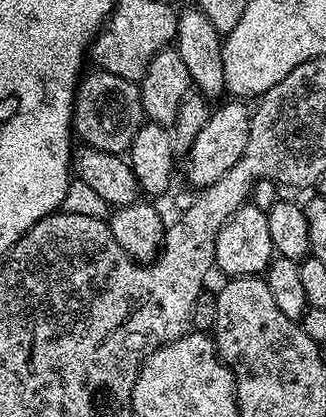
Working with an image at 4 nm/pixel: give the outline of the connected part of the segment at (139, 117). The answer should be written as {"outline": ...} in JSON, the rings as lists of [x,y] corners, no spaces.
{"outline":[[[94,69],[92,73],[86,73],[77,84],[77,95],[73,101],[76,137],[82,143],[103,152],[124,155],[135,140],[135,132],[139,132],[146,121],[140,85],[131,80],[123,80],[123,76],[115,76],[106,70]]]}

